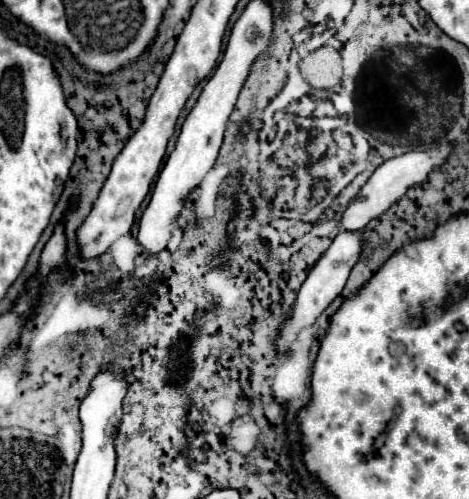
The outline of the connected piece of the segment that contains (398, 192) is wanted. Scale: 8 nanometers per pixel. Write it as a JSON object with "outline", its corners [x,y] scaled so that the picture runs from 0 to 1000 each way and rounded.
{"outline":[[[940,287],[915,303],[872,303],[864,311],[821,323],[812,335],[804,335],[804,343],[770,375],[765,391],[757,399],[748,399],[748,407],[740,411],[740,419],[727,435],[727,455],[736,463],[774,463],[795,439],[812,435],[834,411],[842,411],[868,387],[872,375],[902,367],[923,339],[940,335],[957,319],[962,303],[966,303],[966,287]]]}

